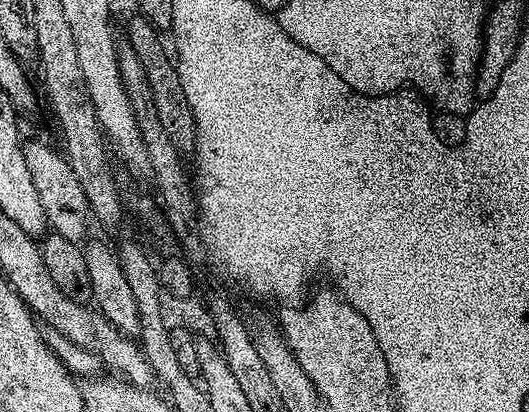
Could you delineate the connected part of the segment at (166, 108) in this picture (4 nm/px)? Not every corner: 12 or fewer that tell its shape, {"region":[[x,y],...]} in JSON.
{"region":[[151,21],[128,22],[162,132],[179,152],[196,149],[180,73]]}

